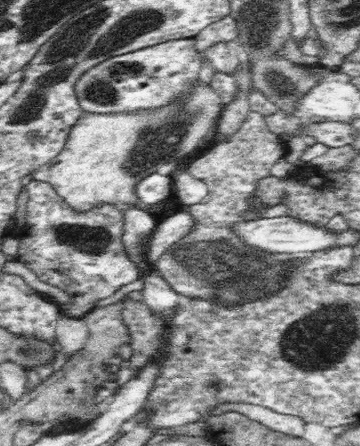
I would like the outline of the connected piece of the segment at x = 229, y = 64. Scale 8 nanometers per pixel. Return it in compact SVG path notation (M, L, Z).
M217 42L217 44L211 44L211 48L207 46L207 50L203 52L203 58L207 58L217 72L233 74L237 72L241 62L249 60L249 54L245 44L241 42Z

